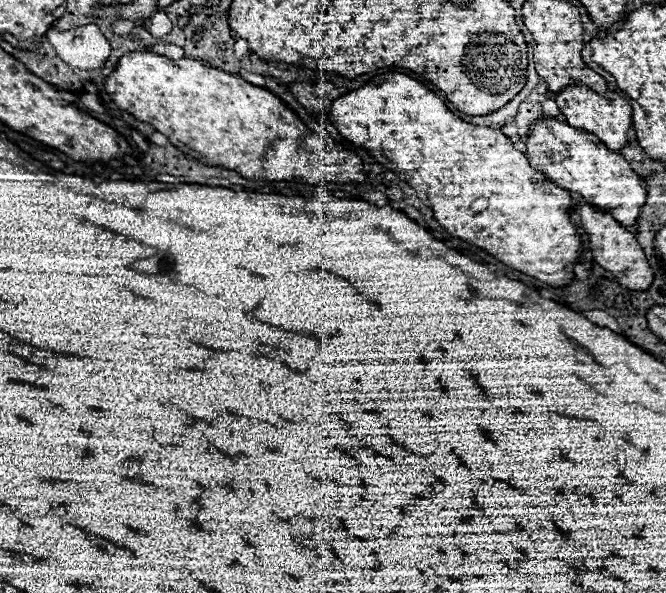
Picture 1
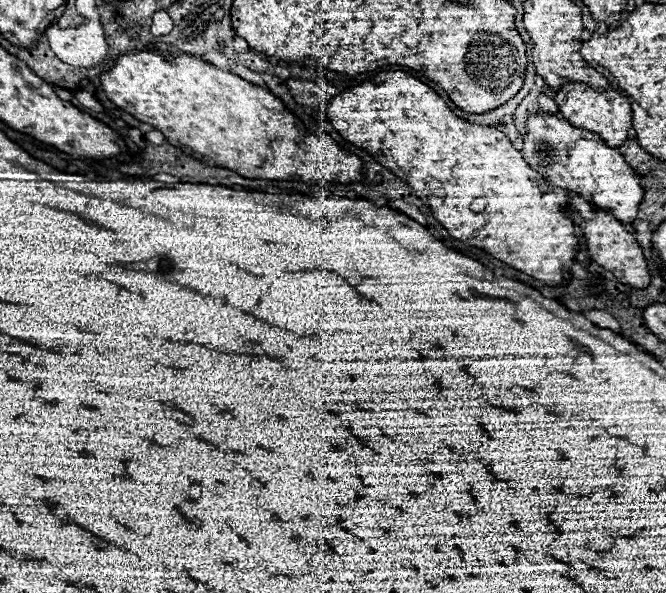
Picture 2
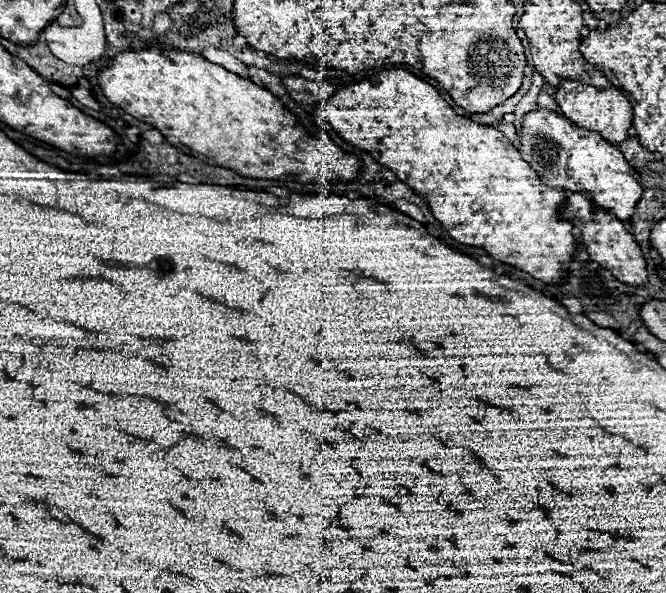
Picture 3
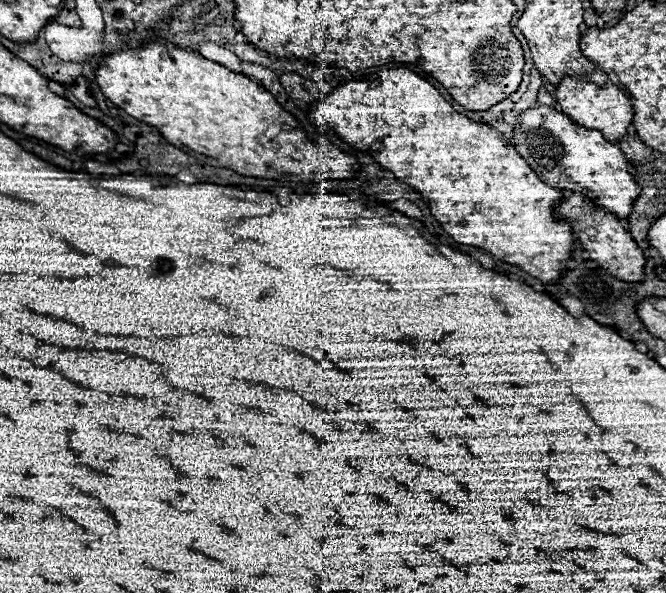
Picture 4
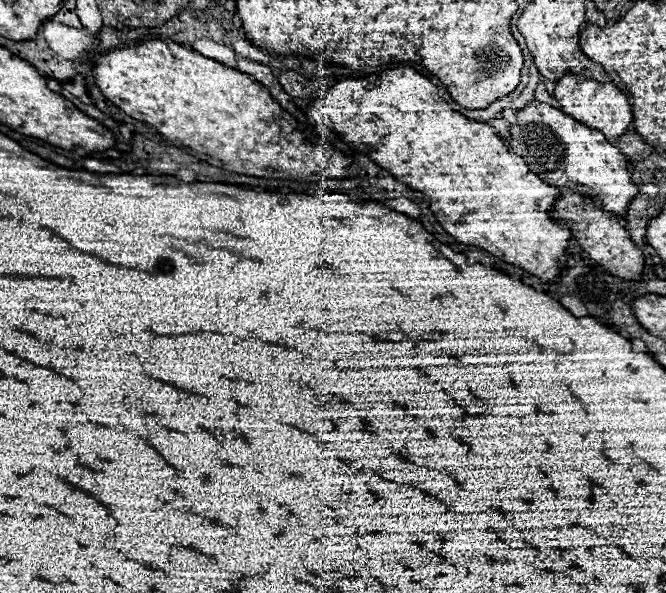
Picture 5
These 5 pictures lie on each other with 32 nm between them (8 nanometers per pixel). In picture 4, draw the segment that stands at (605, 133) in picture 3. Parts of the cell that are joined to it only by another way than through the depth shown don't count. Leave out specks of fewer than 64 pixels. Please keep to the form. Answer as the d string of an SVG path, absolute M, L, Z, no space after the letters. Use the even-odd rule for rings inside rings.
M566 76L558 82L554 96L564 114L568 114L580 126L600 130L608 142L620 140L626 134L626 128L632 124L632 104L626 94L614 84L598 86L594 82L584 82L580 78Z

